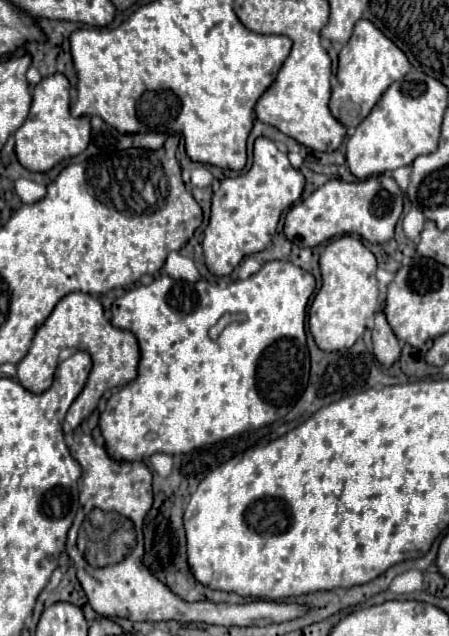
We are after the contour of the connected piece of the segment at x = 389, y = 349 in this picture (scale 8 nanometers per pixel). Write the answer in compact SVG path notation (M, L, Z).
M381 305L381 309L377 311L375 327L371 333L373 333L373 351L375 351L375 357L379 359L379 363L391 365L393 361L397 361L399 353L401 353L401 345L399 345L395 333L391 331L391 325L387 323L385 305Z

